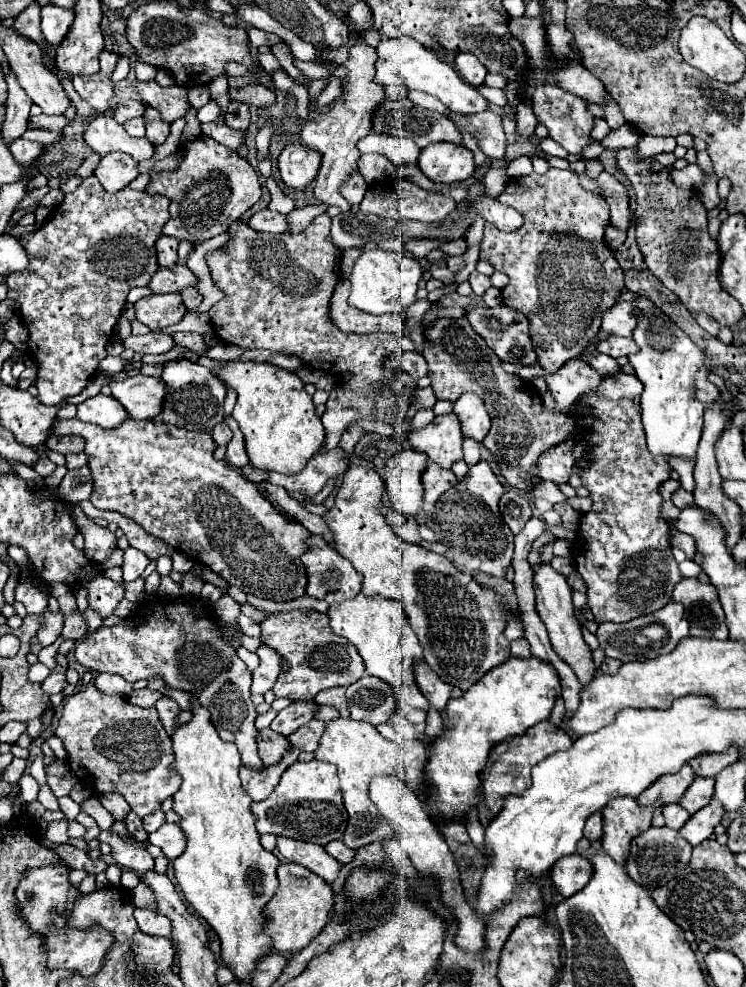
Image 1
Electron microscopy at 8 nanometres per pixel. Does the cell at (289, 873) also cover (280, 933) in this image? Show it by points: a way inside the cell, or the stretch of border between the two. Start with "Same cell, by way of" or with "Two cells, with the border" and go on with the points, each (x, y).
Same cell, by way of (285, 903)

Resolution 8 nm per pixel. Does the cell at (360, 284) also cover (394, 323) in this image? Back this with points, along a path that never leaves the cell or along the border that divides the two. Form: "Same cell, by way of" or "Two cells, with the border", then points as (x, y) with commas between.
Two cells, with the border (348, 277), (351, 282), (348, 300), (352, 306), (360, 309), (363, 313), (371, 315), (400, 314)

